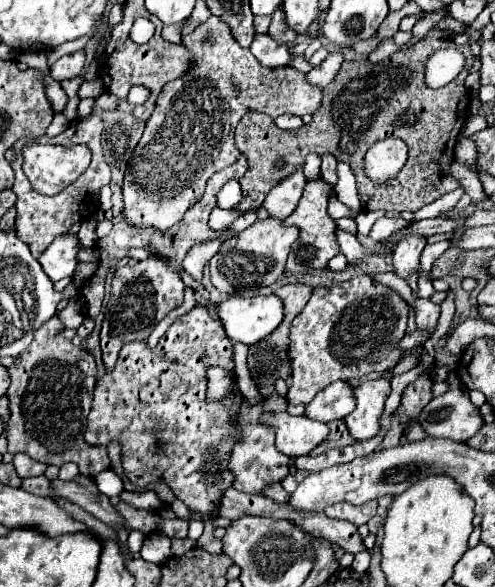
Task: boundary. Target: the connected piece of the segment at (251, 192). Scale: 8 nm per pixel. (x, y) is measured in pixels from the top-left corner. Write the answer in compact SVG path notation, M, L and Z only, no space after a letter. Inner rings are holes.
M425 37L421 41L415 43L415 47L411 49L403 49L397 51L395 55L391 55L389 59L385 59L383 63L371 63L371 61L343 61L337 77L323 89L323 101L319 105L319 109L313 113L313 119L309 125L299 127L297 131L281 131L273 119L269 119L267 115L261 115L257 111L251 111L249 115L245 115L245 119L241 119L241 123L237 125L235 131L235 143L241 149L241 153L247 157L247 173L239 179L241 183L241 193L243 199L239 205L235 205L233 209L239 211L241 215L245 215L251 209L259 209L263 199L267 197L267 193L283 179L287 179L291 173L295 173L299 167L305 165L305 157L309 153L317 153L319 157L331 153L337 161L343 161L347 165L351 165L351 171L357 179L357 191L359 191L359 199L365 211L417 211L423 205L439 199L441 195L453 191L459 187L459 183L449 175L449 165L453 161L453 149L457 143L457 137L461 133L461 127L465 123L467 117L467 107L469 107L469 93L465 89L465 77L469 75L469 69L473 65L473 53L469 45L455 45L453 41L443 41L443 39L433 39L433 37ZM443 47L455 47L459 49L465 57L467 57L467 65L461 71L461 75L447 85L445 89L427 89L425 87L425 61L429 59L429 55L433 55L437 49ZM387 137L397 137L401 141L407 143L409 147L409 157L405 167L399 171L399 175L385 183L385 185L377 185L373 183L369 177L365 177L363 171L363 159L365 159L365 151ZM275 159L285 159L285 167L277 169L273 163Z

